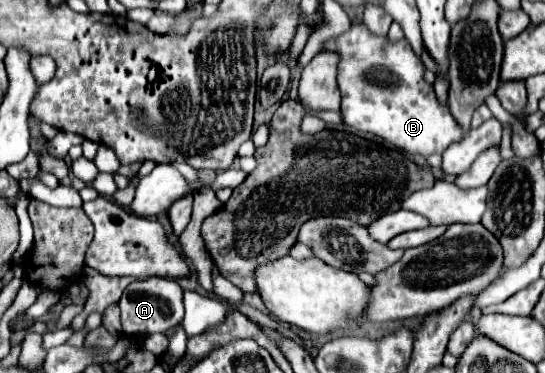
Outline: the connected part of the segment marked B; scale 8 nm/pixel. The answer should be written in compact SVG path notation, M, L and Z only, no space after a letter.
M362 17L350 19L350 29L330 37L324 41L322 51L336 53L340 57L338 61L338 87L342 93L342 121L348 129L356 133L372 133L380 137L384 143L390 143L392 147L400 151L408 151L410 155L424 155L426 159L432 153L444 153L448 145L460 141L464 131L456 125L454 117L450 115L446 105L440 105L434 97L432 85L424 85L424 77L420 69L420 61L416 61L416 55L412 55L412 47L408 41L390 41L386 35L372 33Z

